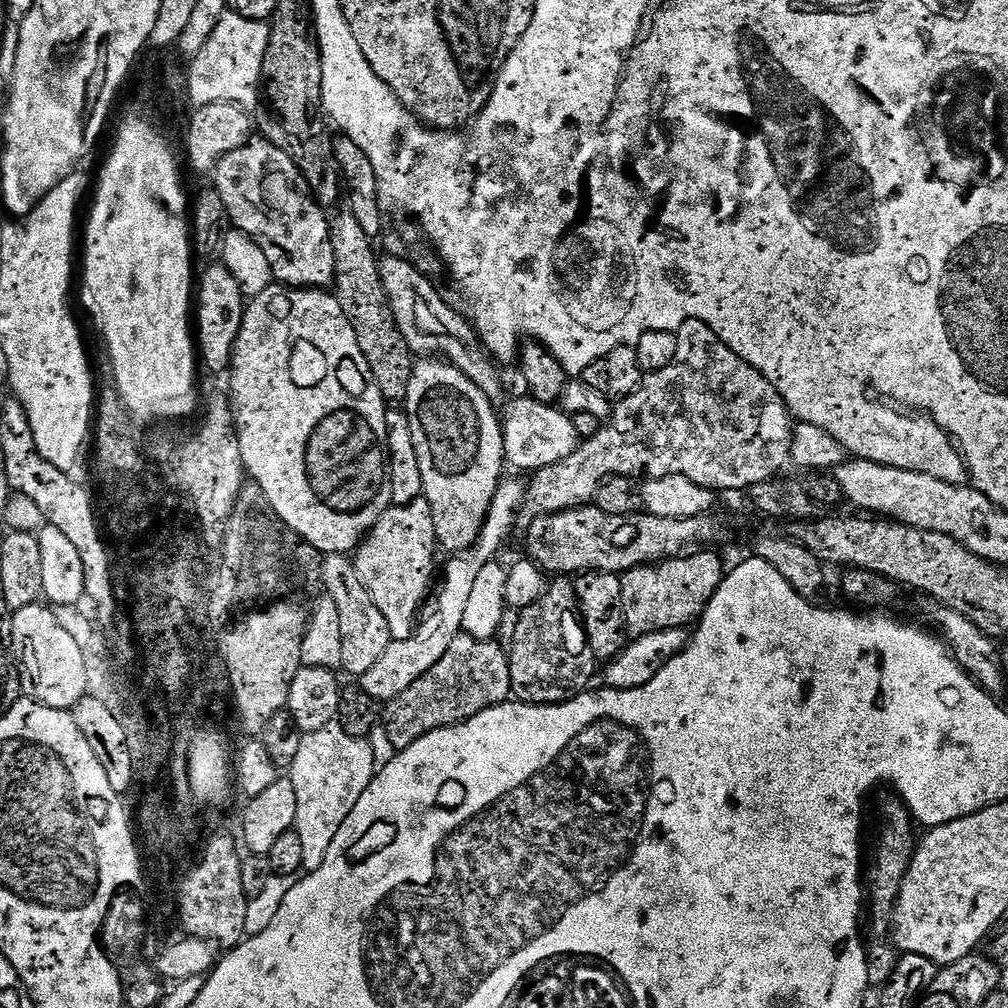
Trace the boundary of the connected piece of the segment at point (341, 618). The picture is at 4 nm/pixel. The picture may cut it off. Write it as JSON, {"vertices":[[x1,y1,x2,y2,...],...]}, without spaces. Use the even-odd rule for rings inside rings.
{"vertices":[[328,554,323,557,322,575,326,581,323,595,334,602,338,610,338,630,340,631,340,668,348,671,353,678,359,678,386,654,388,645,393,643,390,626,382,618,382,610,374,606,374,598,362,586,356,573,356,565,347,555]]}

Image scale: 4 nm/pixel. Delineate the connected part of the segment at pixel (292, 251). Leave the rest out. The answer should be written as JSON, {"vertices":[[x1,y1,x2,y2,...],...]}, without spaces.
{"vertices":[[249,138,244,145,221,156,214,169,214,187,221,195,229,221,251,237,269,260,275,283,289,288,327,289,335,281,334,246,329,238,328,217,316,203,311,189,304,188,306,178,296,167,295,159,263,138]]}

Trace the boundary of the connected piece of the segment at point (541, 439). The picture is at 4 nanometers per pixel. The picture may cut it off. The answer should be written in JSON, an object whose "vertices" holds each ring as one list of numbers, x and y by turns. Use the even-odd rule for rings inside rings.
{"vertices":[[529,396,510,401,501,415,501,433,505,463,512,469,544,469,568,458,579,444,579,436,572,419,555,405,540,403],[534,458,536,462,534,462]]}

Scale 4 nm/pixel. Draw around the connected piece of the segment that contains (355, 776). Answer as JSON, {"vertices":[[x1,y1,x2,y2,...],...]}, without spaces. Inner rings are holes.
{"vertices":[[339,722,322,726,322,730,301,735,298,755,294,757,290,769,290,779,294,786,294,795,298,798,295,832,298,834,299,841,302,842,302,868,305,873,318,870,318,866,322,866,326,858,326,850,330,850,330,842,334,842,334,834,342,830,342,822,350,818,350,810,358,806,358,798,366,794,366,790,376,777,378,763,376,764,376,756,368,743,367,739,359,740,346,734,346,730]]}

